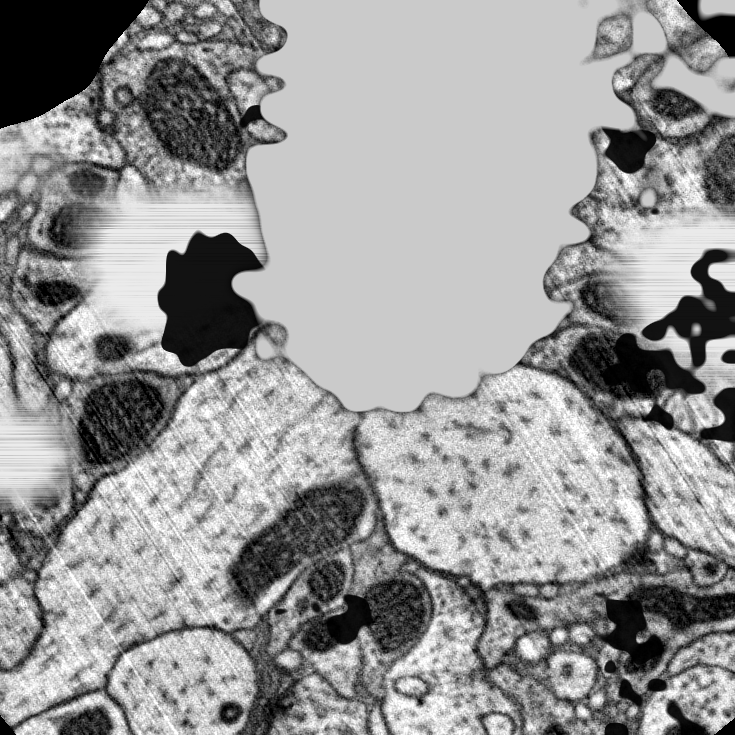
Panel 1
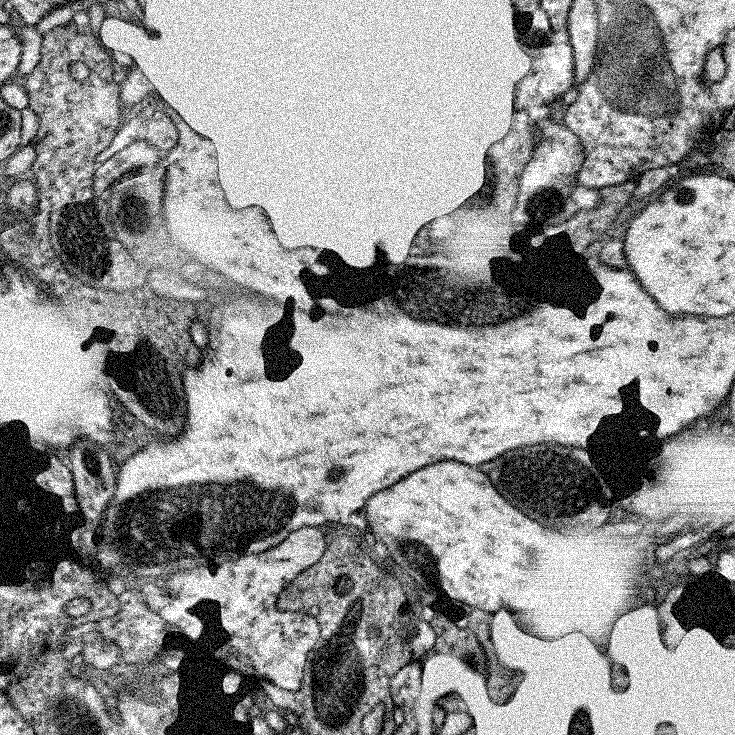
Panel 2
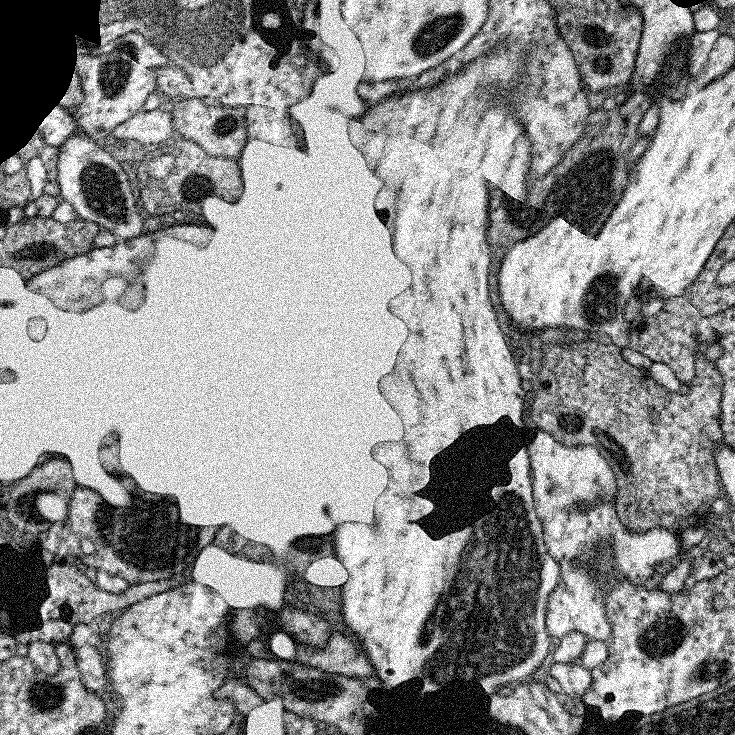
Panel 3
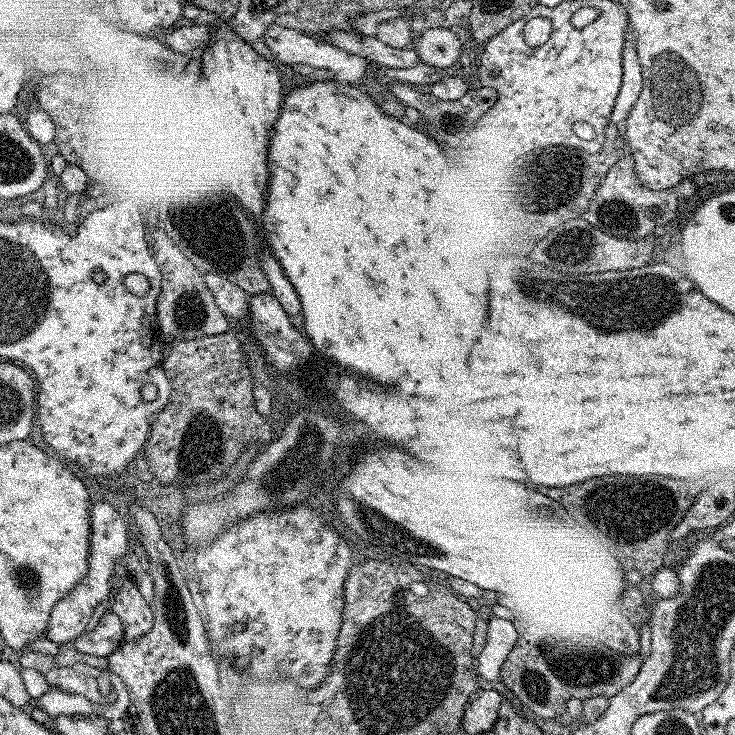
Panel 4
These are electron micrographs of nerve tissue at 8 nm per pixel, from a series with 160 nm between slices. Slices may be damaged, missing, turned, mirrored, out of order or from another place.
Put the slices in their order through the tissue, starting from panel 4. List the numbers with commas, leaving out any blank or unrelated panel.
4, 1, 2, 3

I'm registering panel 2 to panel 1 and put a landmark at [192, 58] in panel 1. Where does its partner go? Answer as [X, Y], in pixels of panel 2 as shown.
[310, 714]

